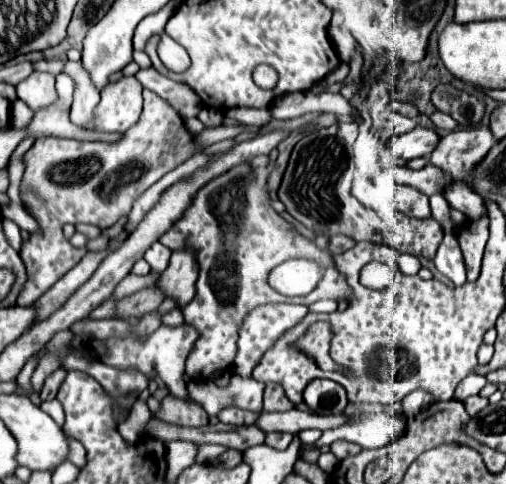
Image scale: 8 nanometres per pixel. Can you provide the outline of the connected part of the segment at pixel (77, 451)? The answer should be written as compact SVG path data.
M67 436L67 438L69 438L69 456L67 456L67 460L71 460L77 468L81 468L85 464L85 448L83 448L83 444L79 444L79 440L73 440L71 436Z

